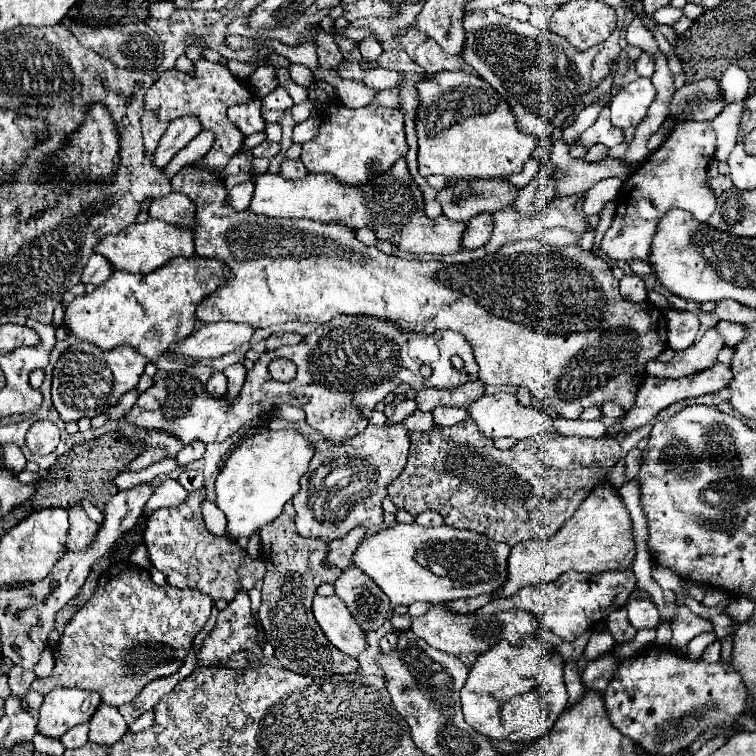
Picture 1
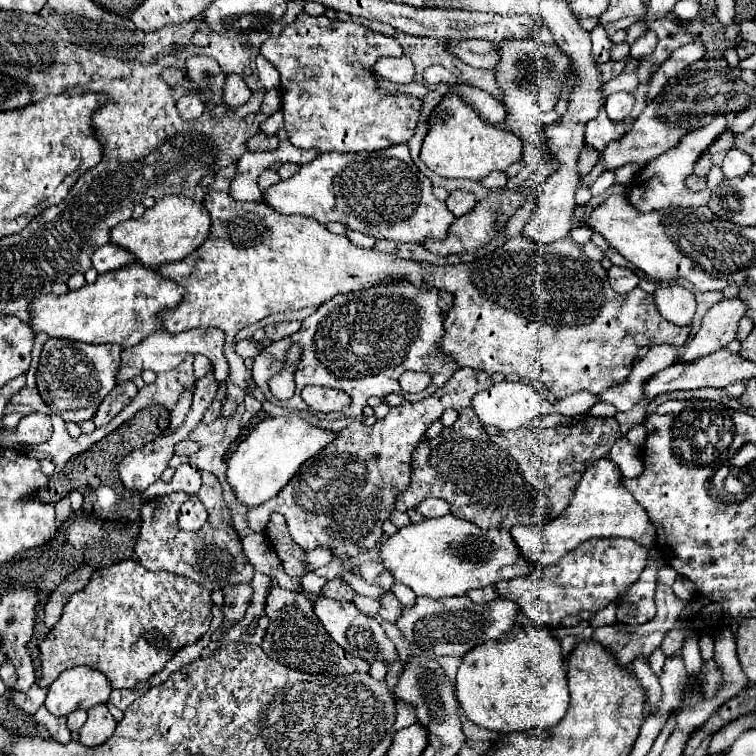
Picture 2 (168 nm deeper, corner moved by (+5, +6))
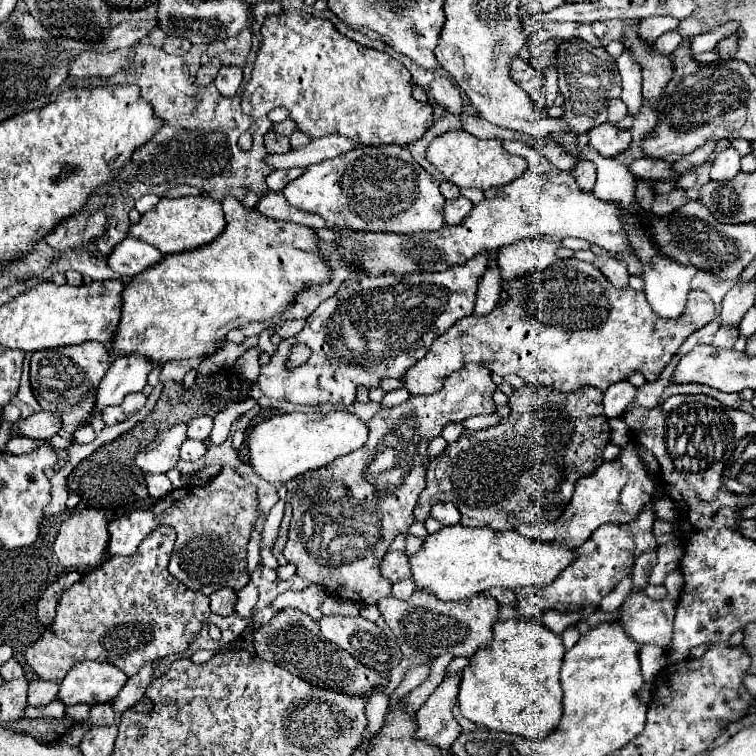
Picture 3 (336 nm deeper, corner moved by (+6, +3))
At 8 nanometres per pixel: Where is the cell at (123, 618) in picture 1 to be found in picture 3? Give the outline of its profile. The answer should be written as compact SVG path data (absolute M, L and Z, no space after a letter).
M160 526L148 536L134 556L112 556L100 568L88 572L80 582L66 590L60 598L56 618L46 628L40 640L26 648L26 662L48 682L60 684L66 672L84 660L106 662L120 668L126 676L134 676L142 664L178 654L196 640L204 622L210 618L210 598L188 590L168 574L168 558L172 554L176 532L170 526Z

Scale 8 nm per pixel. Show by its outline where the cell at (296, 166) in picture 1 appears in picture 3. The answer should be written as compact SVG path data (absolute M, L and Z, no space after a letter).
M302 168L274 170L274 172L266 178L266 186L268 186L268 190L272 190L272 192L282 192L288 182L292 182L292 180L298 178L298 176L302 176L304 172L306 172L306 170L302 170Z

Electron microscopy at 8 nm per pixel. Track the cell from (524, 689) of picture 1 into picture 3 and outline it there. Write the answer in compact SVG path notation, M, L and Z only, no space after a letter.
M532 620L498 621L490 646L478 650L462 670L458 708L464 718L490 730L524 738L546 738L562 718L562 638Z

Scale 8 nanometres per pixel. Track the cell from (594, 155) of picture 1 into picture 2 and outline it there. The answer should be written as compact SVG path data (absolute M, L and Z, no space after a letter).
M589 145L583 147L581 155L579 155L579 161L577 161L577 167L579 167L579 173L581 175L589 175L593 171L593 167L597 165L599 161L599 153L595 153L595 149L591 149Z

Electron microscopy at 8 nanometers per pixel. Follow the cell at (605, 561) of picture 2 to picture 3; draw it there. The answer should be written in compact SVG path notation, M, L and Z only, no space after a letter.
M652 502L646 504L638 520L630 524L606 524L598 528L586 544L574 550L574 562L560 572L560 576L546 588L524 586L516 588L516 610L522 618L534 620L540 618L542 612L556 608L558 604L580 604L580 606L598 606L606 594L610 594L624 578L632 574L634 562L642 552L652 552L658 548L658 542L652 534L654 512Z

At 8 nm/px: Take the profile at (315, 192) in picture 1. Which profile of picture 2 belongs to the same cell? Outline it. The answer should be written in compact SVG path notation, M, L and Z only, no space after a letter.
M407 143L391 145L371 153L321 153L315 161L301 165L301 169L267 189L263 201L283 215L305 215L319 223L343 223L351 231L361 231L375 239L391 239L399 243L421 243L423 239L443 239L455 217L449 213L445 201L439 201L431 191L431 179L425 177L409 155Z

